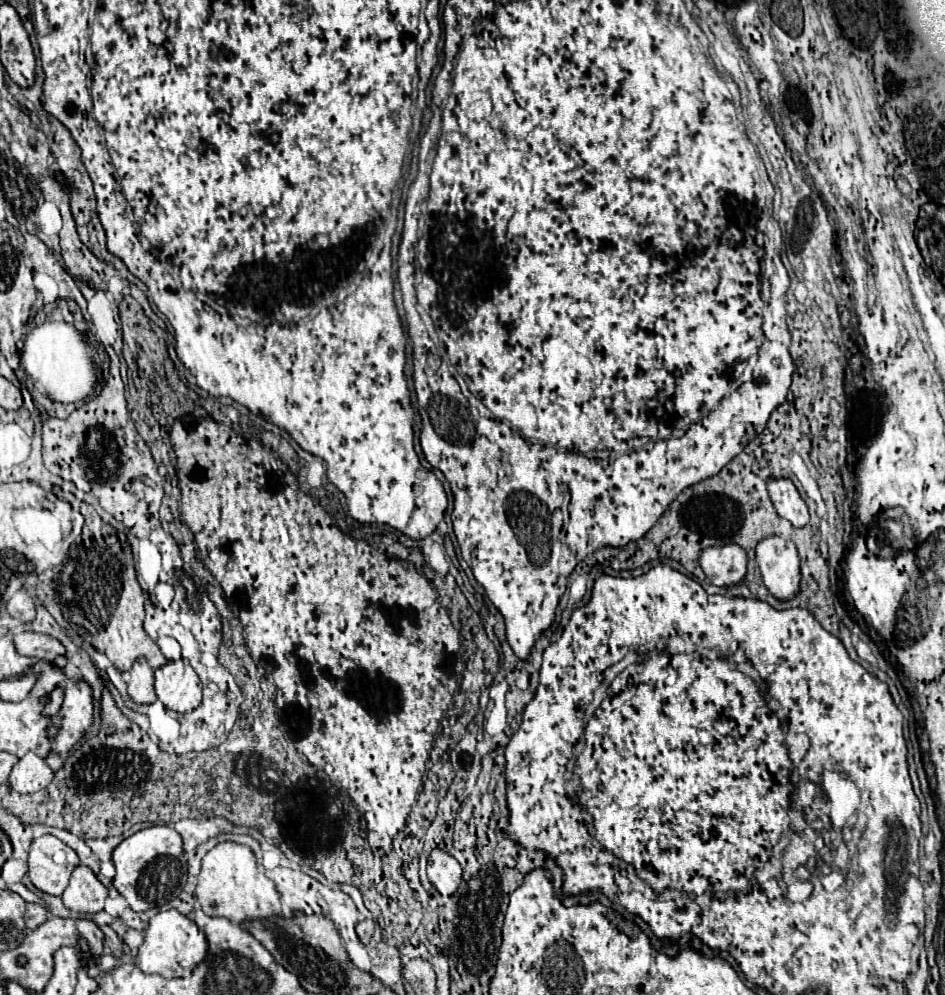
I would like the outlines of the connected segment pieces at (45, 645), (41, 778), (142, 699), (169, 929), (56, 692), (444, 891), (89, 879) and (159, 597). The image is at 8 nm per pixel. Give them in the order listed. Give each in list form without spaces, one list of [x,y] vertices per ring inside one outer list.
[[[22,632],[14,636],[16,650],[24,656],[38,656],[38,658],[56,658],[66,654],[64,646],[60,640],[46,636],[46,634],[36,634],[36,632]]]
[[[28,752],[24,758],[20,758],[12,772],[10,772],[10,786],[20,794],[30,794],[46,788],[54,778],[54,772],[50,766],[36,754]]]
[[[138,660],[130,670],[128,694],[136,704],[152,704],[156,702],[154,694],[154,670],[146,664],[146,660]]]
[[[162,910],[150,918],[148,928],[144,930],[144,942],[138,948],[136,966],[146,974],[160,974],[162,978],[180,978],[190,976],[190,972],[204,960],[208,942],[204,932],[178,910]]]
[[[56,686],[50,694],[50,702],[44,706],[44,714],[52,714],[52,710],[58,710],[62,706],[62,700],[64,700],[64,690],[60,690],[60,686]]]
[[[432,850],[428,856],[428,880],[442,896],[452,896],[456,892],[456,888],[463,882],[462,873],[458,860],[448,852]]]
[[[76,866],[68,888],[62,894],[66,908],[82,914],[96,914],[104,908],[108,888],[88,866]]]
[[[160,582],[156,585],[153,591],[150,593],[150,600],[152,603],[161,609],[168,608],[174,597],[174,588],[164,582]]]

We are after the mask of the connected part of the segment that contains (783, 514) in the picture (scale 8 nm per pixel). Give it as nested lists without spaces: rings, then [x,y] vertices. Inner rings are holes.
[[[768,480],[768,492],[780,518],[786,518],[794,528],[804,528],[810,520],[806,502],[800,498],[796,486],[790,480]]]

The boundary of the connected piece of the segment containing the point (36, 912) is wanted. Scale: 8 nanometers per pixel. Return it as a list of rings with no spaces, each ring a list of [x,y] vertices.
[[[28,904],[26,906],[26,914],[24,914],[24,922],[30,930],[36,930],[40,924],[44,924],[48,920],[48,912],[44,910],[44,906],[40,904]]]

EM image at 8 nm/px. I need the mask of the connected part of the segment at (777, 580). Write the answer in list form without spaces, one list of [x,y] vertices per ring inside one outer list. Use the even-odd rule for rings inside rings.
[[[764,538],[756,546],[756,562],[762,582],[778,600],[790,600],[800,592],[800,558],[790,538]]]

